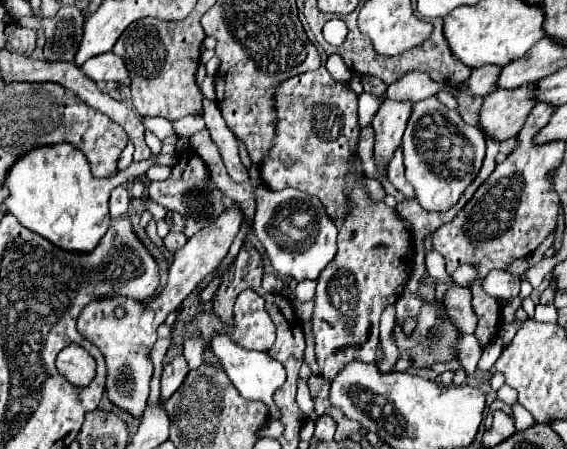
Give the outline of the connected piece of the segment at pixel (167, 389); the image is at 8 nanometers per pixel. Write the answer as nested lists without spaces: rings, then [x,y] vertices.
[[[175,357],[169,365],[163,367],[163,375],[161,375],[161,399],[169,399],[177,387],[181,387],[181,383],[185,381],[187,375],[187,363],[185,357]]]

